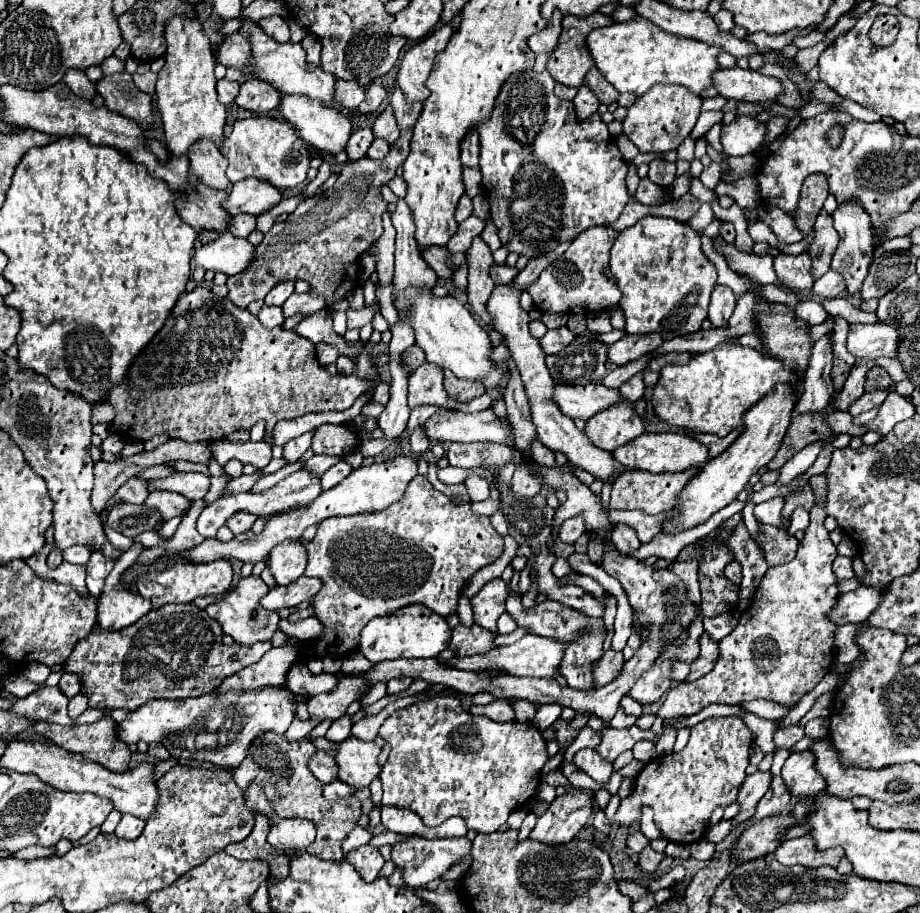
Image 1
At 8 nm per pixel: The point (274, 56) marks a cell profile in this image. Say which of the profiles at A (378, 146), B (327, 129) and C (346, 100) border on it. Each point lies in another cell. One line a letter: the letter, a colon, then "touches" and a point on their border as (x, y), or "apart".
A: apart
B: touches (307, 96)
C: touches (333, 92)

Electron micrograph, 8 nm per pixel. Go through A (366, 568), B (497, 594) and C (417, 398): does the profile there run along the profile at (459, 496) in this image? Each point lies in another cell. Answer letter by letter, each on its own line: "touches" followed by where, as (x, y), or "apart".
A: touches (444, 493)
B: apart
C: apart

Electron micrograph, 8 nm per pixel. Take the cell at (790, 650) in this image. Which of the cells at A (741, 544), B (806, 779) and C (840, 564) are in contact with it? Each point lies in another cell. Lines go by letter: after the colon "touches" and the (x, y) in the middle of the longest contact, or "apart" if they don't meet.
A: touches (754, 590)
B: apart
C: touches (832, 568)

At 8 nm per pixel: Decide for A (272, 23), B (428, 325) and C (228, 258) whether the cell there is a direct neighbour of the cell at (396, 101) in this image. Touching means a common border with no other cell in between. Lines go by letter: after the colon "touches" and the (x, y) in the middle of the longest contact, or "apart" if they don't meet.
A: apart
B: apart
C: touches (248, 266)

